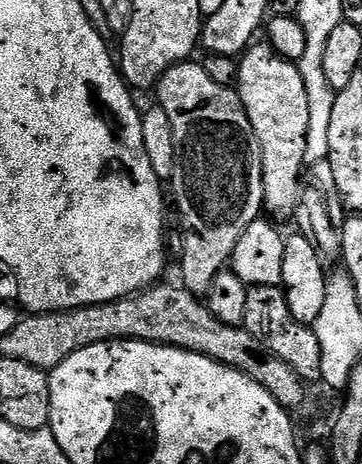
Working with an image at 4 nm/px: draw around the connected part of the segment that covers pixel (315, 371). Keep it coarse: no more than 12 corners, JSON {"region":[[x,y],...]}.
{"region":[[281,286],[246,291],[242,325],[307,384],[321,379],[320,342]]}

